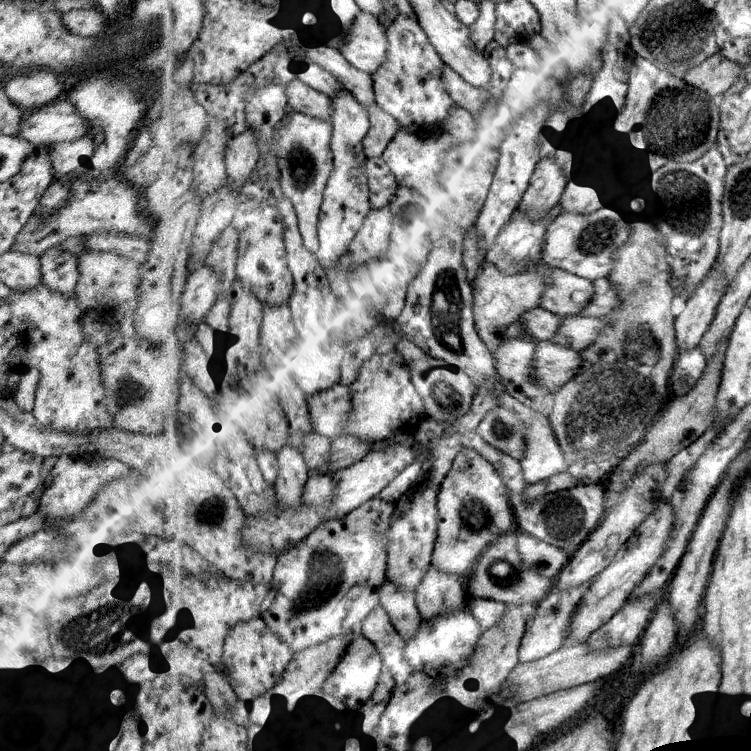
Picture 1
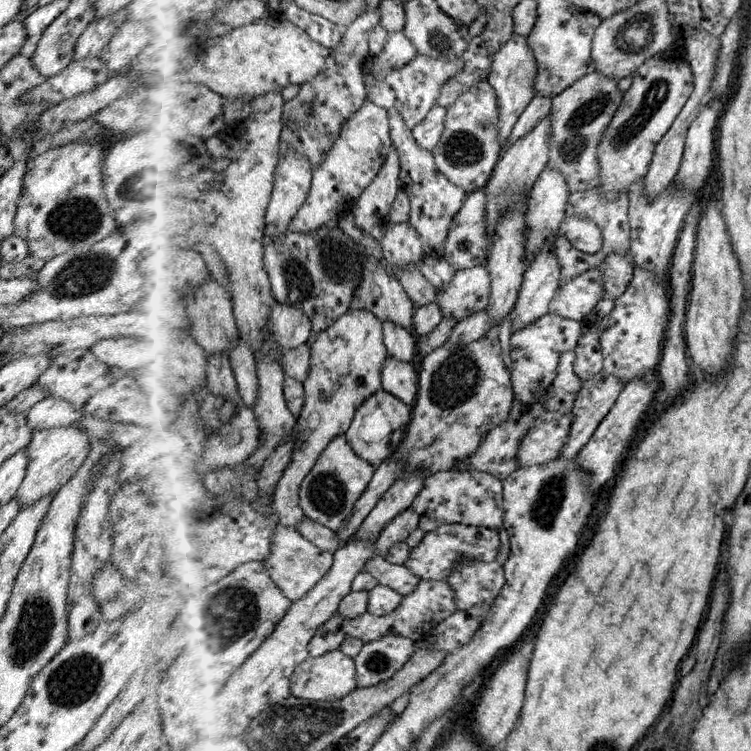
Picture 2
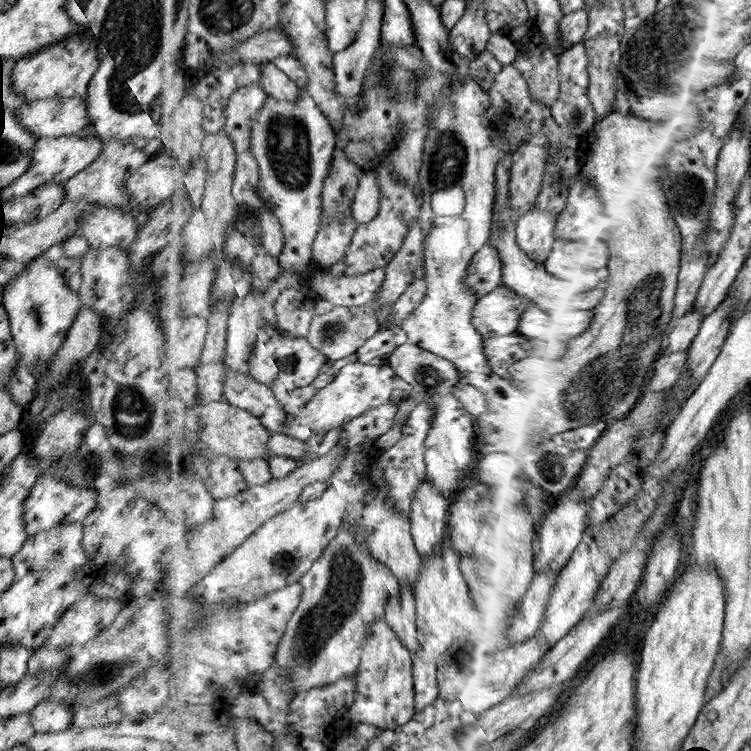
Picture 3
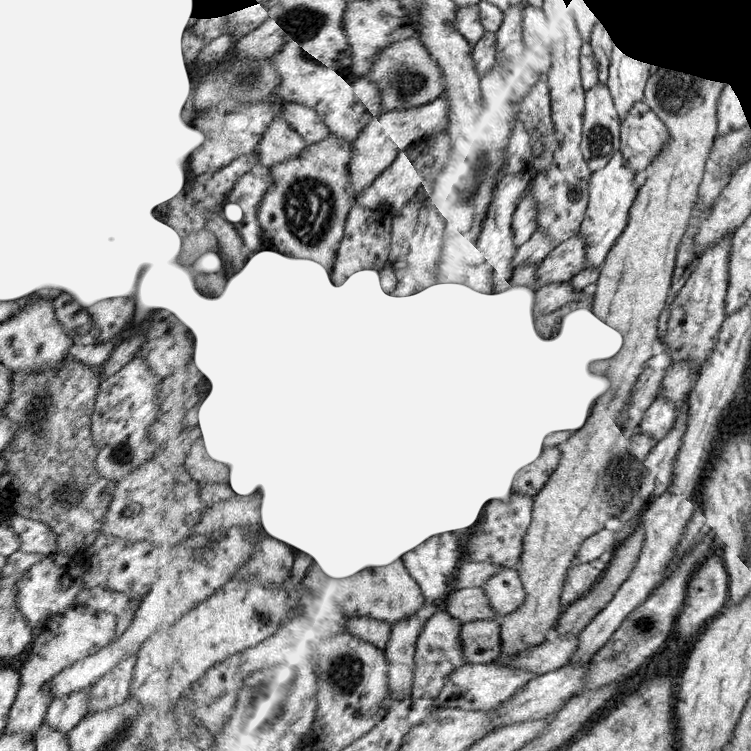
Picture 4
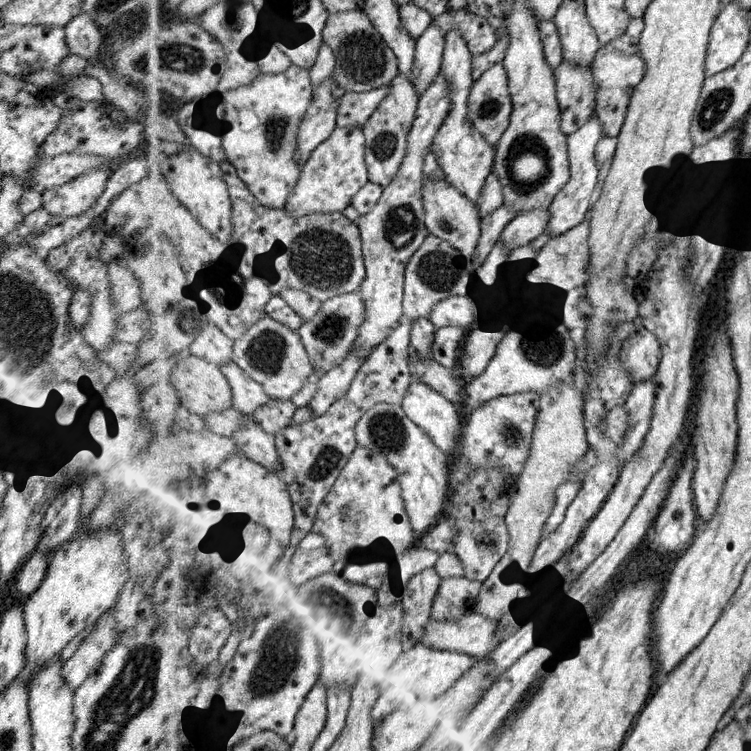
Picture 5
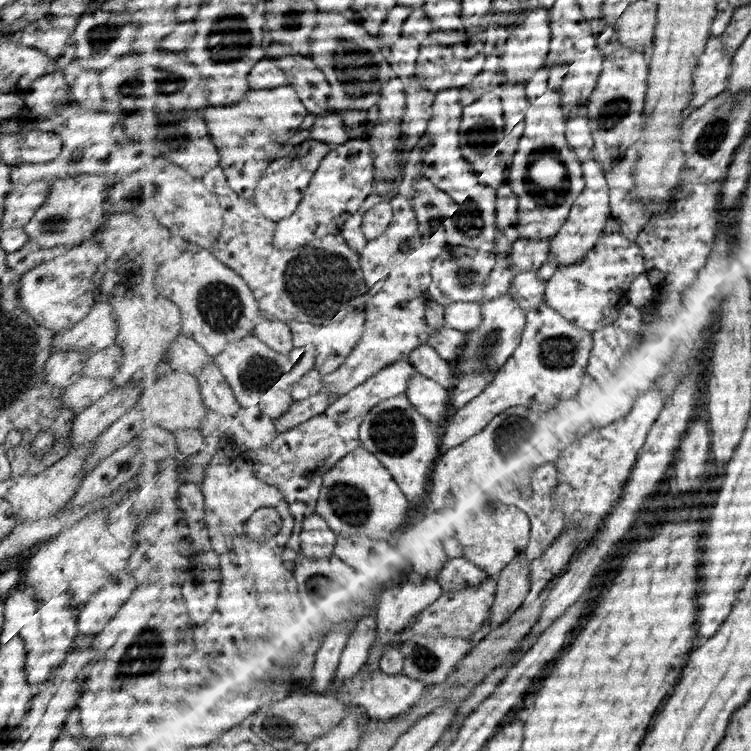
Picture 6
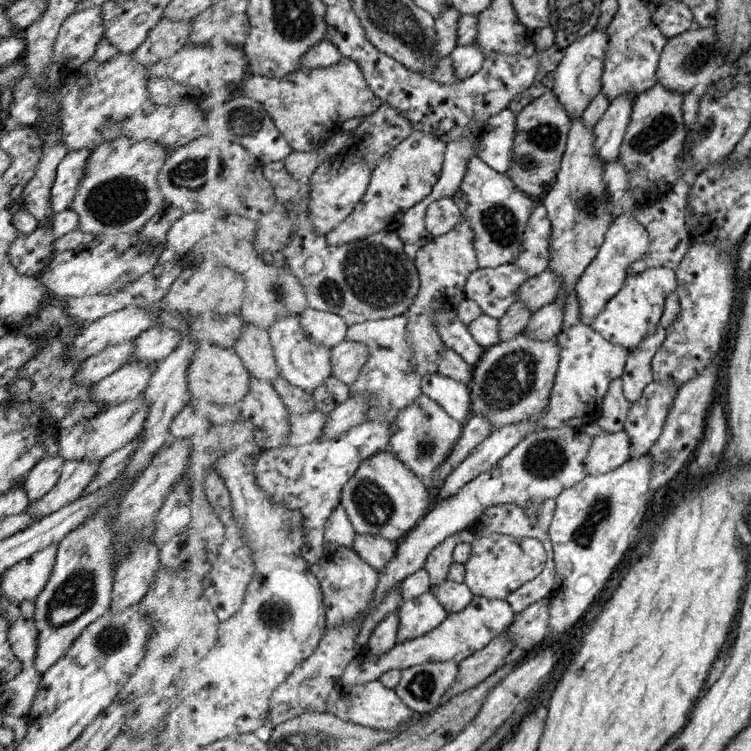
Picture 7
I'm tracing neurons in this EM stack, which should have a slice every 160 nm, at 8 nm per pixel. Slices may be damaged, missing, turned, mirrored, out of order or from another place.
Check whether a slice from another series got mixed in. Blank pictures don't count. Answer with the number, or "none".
none

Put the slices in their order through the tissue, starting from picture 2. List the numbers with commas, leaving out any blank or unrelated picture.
2, 7, 6, 5, 4, 3, 1

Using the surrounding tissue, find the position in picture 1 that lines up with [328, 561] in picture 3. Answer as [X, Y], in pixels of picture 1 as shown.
[308, 562]

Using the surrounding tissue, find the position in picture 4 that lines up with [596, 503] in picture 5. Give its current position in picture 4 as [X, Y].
[617, 554]

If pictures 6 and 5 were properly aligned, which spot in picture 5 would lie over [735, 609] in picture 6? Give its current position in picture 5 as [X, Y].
[711, 622]

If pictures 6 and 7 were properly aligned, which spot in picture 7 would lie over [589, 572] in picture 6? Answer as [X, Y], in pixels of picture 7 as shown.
[599, 604]

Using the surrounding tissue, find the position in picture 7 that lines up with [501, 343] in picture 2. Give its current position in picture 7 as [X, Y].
[552, 359]

